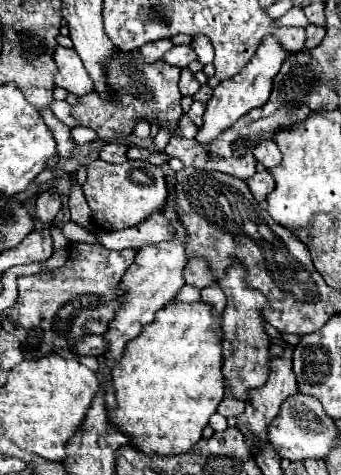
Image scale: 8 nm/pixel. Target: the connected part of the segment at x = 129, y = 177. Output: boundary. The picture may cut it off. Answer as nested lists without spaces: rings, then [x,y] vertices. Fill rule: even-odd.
[[[94,160],[88,164],[88,178],[82,186],[86,202],[92,210],[92,222],[96,228],[114,232],[140,224],[146,214],[152,214],[168,198],[166,174],[148,162],[126,160],[124,164],[108,164],[104,160]]]

